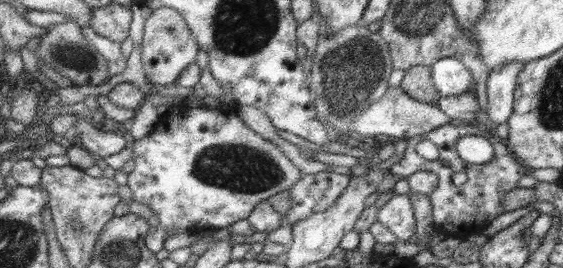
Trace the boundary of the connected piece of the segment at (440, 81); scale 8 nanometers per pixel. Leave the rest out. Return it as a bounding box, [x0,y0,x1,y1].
[430,58,471,97]

